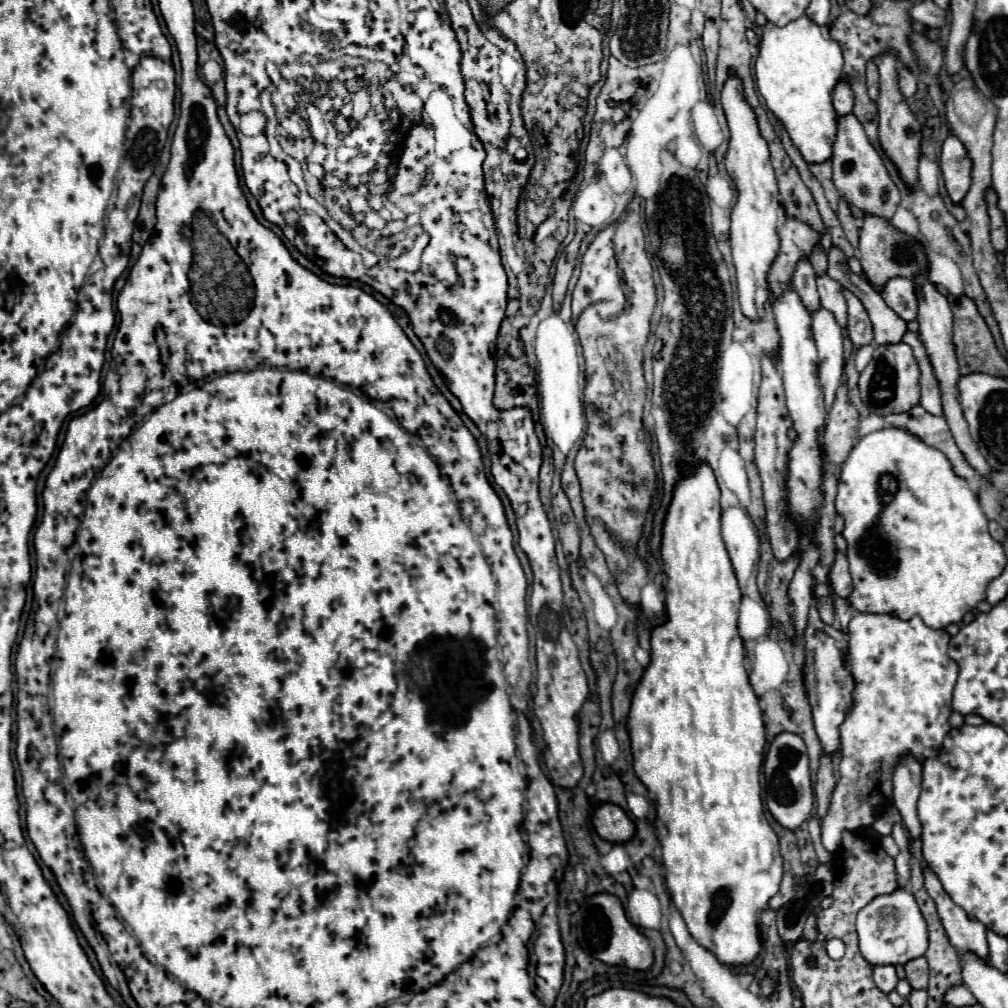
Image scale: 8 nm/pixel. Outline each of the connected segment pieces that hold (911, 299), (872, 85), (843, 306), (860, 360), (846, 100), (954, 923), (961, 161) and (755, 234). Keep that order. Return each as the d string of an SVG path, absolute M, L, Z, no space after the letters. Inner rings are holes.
M893 278L881 292L887 306L893 308L903 320L911 322L917 318L917 296L911 278Z
M873 60L867 62L867 88L869 88L869 98L875 102L879 94L879 72Z
M821 274L821 276L817 276L817 290L819 290L821 304L827 310L833 310L837 322L841 326L845 326L847 324L847 302L843 298L841 284L837 280L829 278L827 274Z
M863 346L863 348L857 350L857 354L855 354L855 366L857 366L859 372L869 364L871 356L873 356L873 346Z
M843 80L833 90L833 108L835 108L837 118L853 112L853 92L851 92L849 84Z
M925 868L923 874L925 874L925 890L937 906L939 918L943 922L943 928L945 928L951 944L961 954L971 950L977 956L987 958L987 954L989 954L987 942L985 942L985 930L987 928L977 920L969 920L967 912L951 900L951 896L943 890L939 878L929 868Z
M949 136L943 142L939 164L941 164L941 172L943 172L949 198L953 200L953 204L959 204L971 186L969 158L965 158L965 146L961 146L957 138Z
M729 70L721 90L721 104L729 122L731 138L725 154L725 168L737 186L737 204L731 212L731 248L733 264L737 270L737 288L741 310L747 318L757 320L763 316L763 304L767 302L767 270L777 254L777 226L781 226L779 190L775 172L769 160L769 146L761 136L757 116L751 110L743 94L741 78Z

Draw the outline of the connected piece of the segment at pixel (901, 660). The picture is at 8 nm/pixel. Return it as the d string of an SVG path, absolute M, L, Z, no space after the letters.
M857 612L849 624L849 670L853 672L853 678L857 682L855 686L855 706L853 710L849 712L849 718L845 718L845 722L841 724L841 758L839 758L839 778L837 778L837 784L835 784L835 790L833 790L833 798L831 798L831 804L829 804L829 812L827 816L823 818L821 822L821 840L823 840L823 846L825 850L829 850L831 854L837 852L841 848L841 836L843 836L843 830L857 830L857 828L865 828L869 826L891 802L891 774L893 774L893 766L897 764L897 758L901 758L901 754L913 754L919 762L923 762L925 758L931 758L933 754L937 754L937 750L941 748L941 742L945 738L945 734L951 730L947 718L951 714L951 694L953 694L953 688L955 688L955 682L957 682L957 664L955 660L949 658L947 654L947 648L949 648L949 634L945 630L933 630L929 628L919 616L913 616L911 620L901 620L899 616L895 614L863 614L863 612Z

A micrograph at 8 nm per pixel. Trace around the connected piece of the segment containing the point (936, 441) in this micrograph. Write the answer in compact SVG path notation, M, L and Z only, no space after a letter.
M913 406L907 412L899 412L899 414L887 414L883 416L883 422L887 426L897 426L897 428L905 428L909 432L913 432L915 436L919 436L921 440L925 440L927 444L935 446L937 450L941 450L953 464L955 474L963 476L963 478L973 478L977 472L965 462L961 450L957 448L953 434L949 430L949 424L943 416L933 416L929 414L923 406Z

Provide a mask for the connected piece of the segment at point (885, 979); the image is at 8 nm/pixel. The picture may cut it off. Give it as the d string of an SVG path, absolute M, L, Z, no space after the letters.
M887 964L887 966L873 966L873 980L875 980L879 990L889 994L897 986L895 966L891 966L891 964Z

